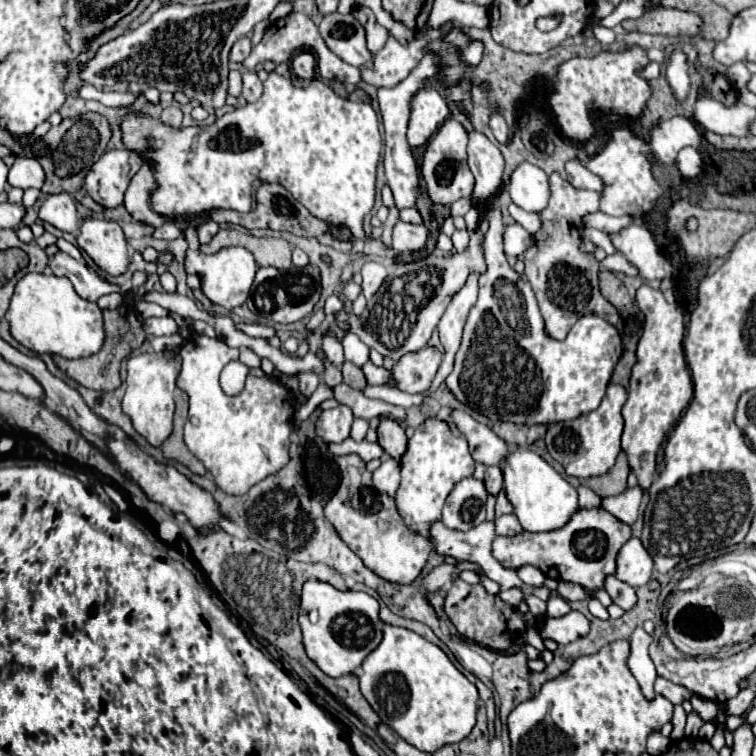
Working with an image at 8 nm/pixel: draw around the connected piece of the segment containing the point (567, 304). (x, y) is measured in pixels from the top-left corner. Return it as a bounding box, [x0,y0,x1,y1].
[522,172,620,340]

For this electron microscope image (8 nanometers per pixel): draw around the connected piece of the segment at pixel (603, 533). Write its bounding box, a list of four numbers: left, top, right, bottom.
[492,508,630,588]

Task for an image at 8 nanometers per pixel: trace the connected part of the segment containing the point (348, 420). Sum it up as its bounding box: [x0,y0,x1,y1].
[316,404,354,442]

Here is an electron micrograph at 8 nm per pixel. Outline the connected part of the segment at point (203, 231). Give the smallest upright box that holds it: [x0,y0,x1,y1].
[196,220,218,244]

